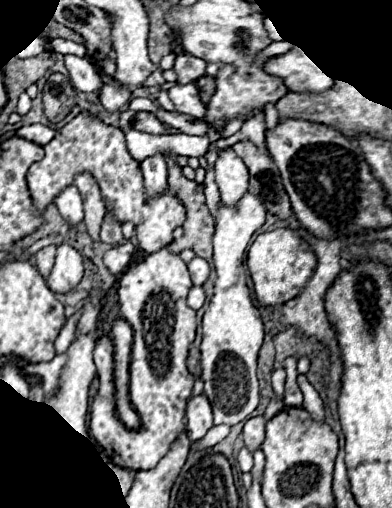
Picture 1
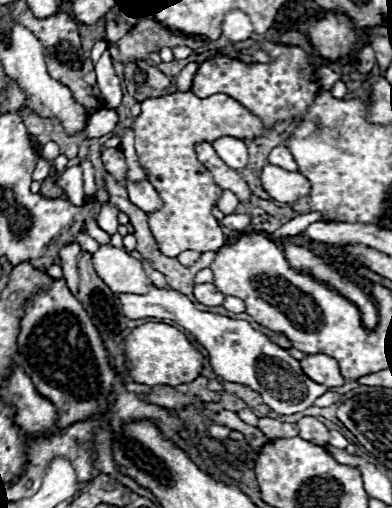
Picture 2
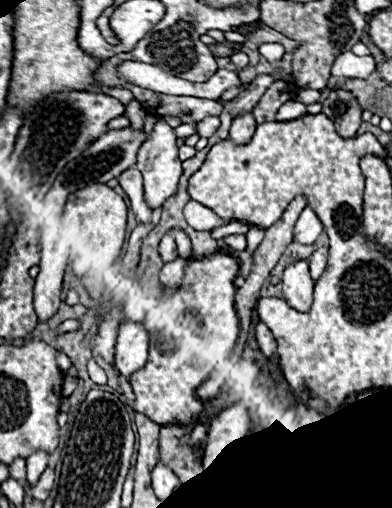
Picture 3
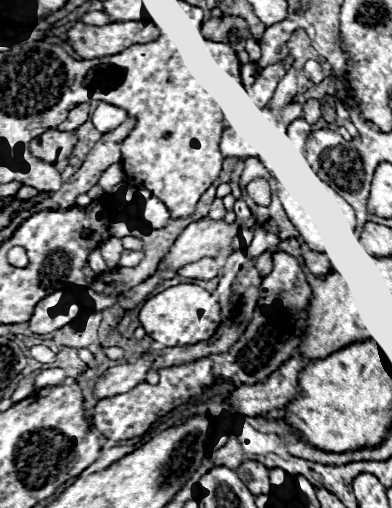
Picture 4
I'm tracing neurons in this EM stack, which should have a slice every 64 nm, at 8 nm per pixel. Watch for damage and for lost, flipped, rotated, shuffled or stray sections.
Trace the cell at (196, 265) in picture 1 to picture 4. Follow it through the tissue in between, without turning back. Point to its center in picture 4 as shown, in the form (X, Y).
(128, 259)

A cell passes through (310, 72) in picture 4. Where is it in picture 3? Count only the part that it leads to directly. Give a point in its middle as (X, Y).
(273, 51)

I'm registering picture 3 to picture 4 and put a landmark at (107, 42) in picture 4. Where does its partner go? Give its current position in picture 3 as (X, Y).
(376, 206)

